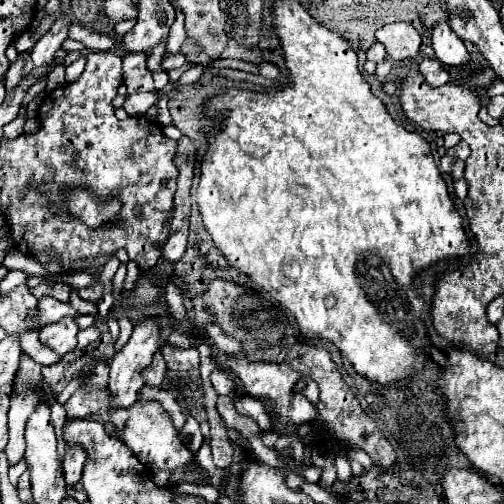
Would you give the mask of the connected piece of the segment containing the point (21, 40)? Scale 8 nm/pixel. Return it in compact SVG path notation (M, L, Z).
M25 31L22 34L23 35L20 35L20 37L15 40L15 47L18 53L23 53L27 50L31 50L35 45L35 41L31 35L29 35L32 34L31 32Z

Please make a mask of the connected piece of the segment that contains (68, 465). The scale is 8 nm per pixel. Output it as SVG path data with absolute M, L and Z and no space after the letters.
M68 447L66 455L64 455L64 477L68 487L74 487L80 477L82 477L82 467L84 467L84 451L80 447Z

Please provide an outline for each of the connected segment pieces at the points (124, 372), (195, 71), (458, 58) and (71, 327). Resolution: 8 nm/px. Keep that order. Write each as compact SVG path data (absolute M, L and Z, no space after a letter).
M146 319L140 325L134 327L134 333L126 347L116 353L110 361L110 391L112 391L112 403L114 407L130 407L138 399L138 391L146 385L142 371L150 365L152 355L160 347L160 321L158 319Z
M200 64L198 66L195 66L189 69L182 75L178 83L182 83L182 85L195 84L200 79L200 77L203 75L203 71L206 66L207 64L206 65Z
M438 21L432 31L432 47L436 53L436 59L440 59L444 65L466 65L470 61L470 55L462 43L462 39L450 29L448 21Z
M66 315L60 321L46 325L40 331L40 341L58 355L66 355L76 347L76 333L78 333L78 325L74 323L74 317Z

